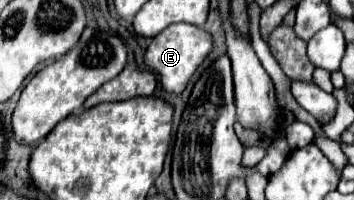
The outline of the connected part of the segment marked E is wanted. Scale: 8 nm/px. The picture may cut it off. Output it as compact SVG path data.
M176 23L166 27L162 33L158 33L152 43L146 49L146 65L158 75L162 87L168 93L182 93L196 73L196 69L204 63L208 53L212 51L212 35L204 31L202 27L188 25L188 23Z

